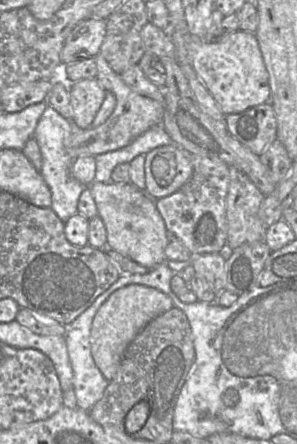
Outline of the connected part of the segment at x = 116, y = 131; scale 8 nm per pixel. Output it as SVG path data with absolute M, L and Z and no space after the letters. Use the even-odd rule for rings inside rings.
M98 55L95 59L98 70L95 79L103 89L114 95L116 106L113 113L102 124L75 131L69 144L69 154L73 160L80 156L95 157L128 146L150 128L162 124L165 112L164 103L143 96L129 88L120 74L116 73L102 56Z

